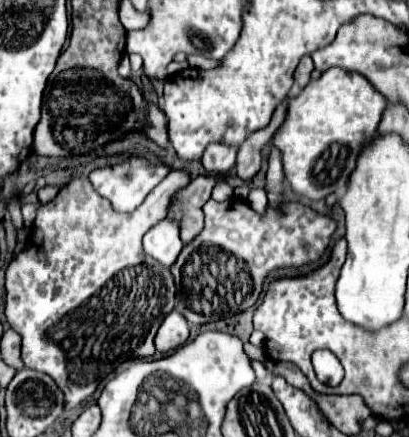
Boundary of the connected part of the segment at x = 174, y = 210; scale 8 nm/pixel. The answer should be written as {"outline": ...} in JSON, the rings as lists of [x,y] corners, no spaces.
{"outline":[[[199,176],[185,188],[179,188],[173,196],[173,204],[169,204],[167,218],[179,224],[185,244],[203,230],[203,204],[209,200],[215,182],[213,176]]]}

